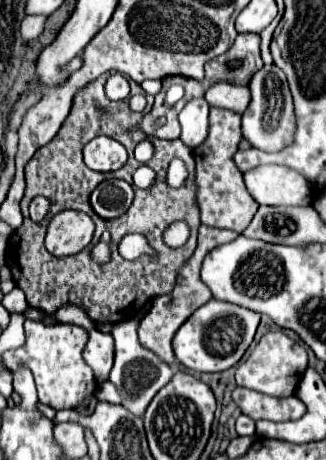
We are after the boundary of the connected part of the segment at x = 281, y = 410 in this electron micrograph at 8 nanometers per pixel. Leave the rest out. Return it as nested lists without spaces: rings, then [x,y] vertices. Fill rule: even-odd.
[[[236,388],[232,392],[234,402],[240,406],[242,414],[250,418],[272,418],[272,420],[290,420],[304,416],[304,402],[296,396],[274,398],[248,388]]]

